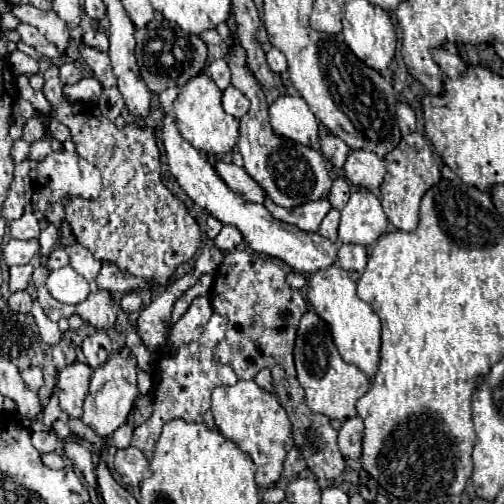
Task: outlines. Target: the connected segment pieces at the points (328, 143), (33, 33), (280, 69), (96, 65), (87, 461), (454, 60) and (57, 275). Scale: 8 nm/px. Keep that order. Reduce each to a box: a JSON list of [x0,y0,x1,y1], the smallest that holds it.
[[320,133,350,169],[16,23,60,59],[266,47,288,73],[78,41,116,85],[64,439,98,491],[432,49,466,79],[46,265,90,305]]

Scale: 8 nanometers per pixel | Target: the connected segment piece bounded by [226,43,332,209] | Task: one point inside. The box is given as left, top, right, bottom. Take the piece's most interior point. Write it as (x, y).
(292, 174)

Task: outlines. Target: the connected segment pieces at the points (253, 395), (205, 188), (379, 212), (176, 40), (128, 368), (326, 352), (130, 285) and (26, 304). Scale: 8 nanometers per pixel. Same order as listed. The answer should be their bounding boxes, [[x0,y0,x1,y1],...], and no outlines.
[[212,381,292,489],[164,115,338,273],[338,191,388,245],[136,17,208,93],[82,345,140,437],[294,309,370,421],[94,261,152,293],[8,291,32,313]]

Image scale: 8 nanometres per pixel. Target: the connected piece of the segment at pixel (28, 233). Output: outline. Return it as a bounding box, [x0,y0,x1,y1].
[10,211,40,239]

